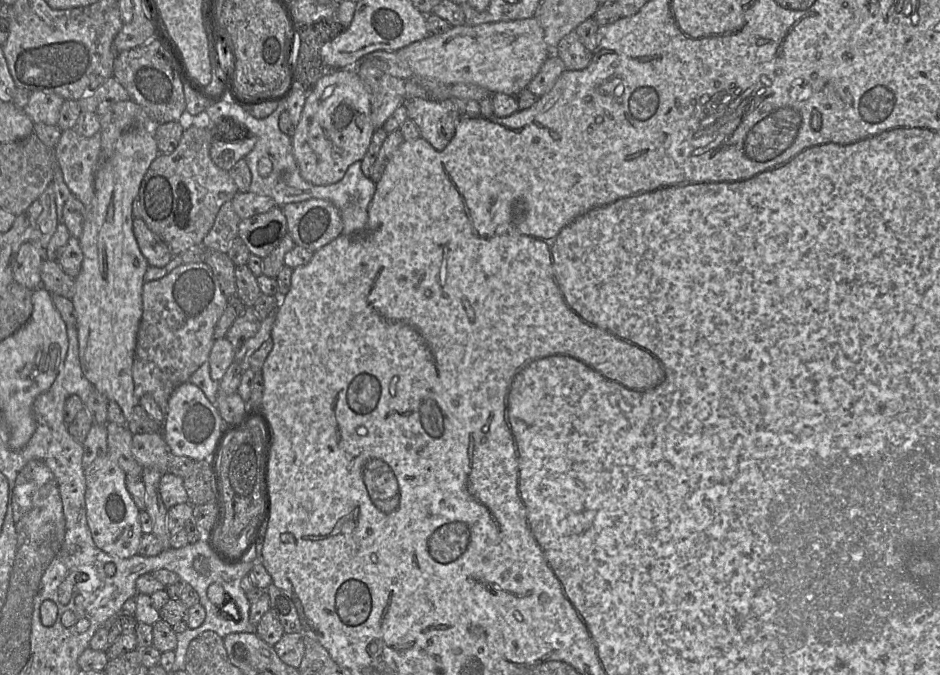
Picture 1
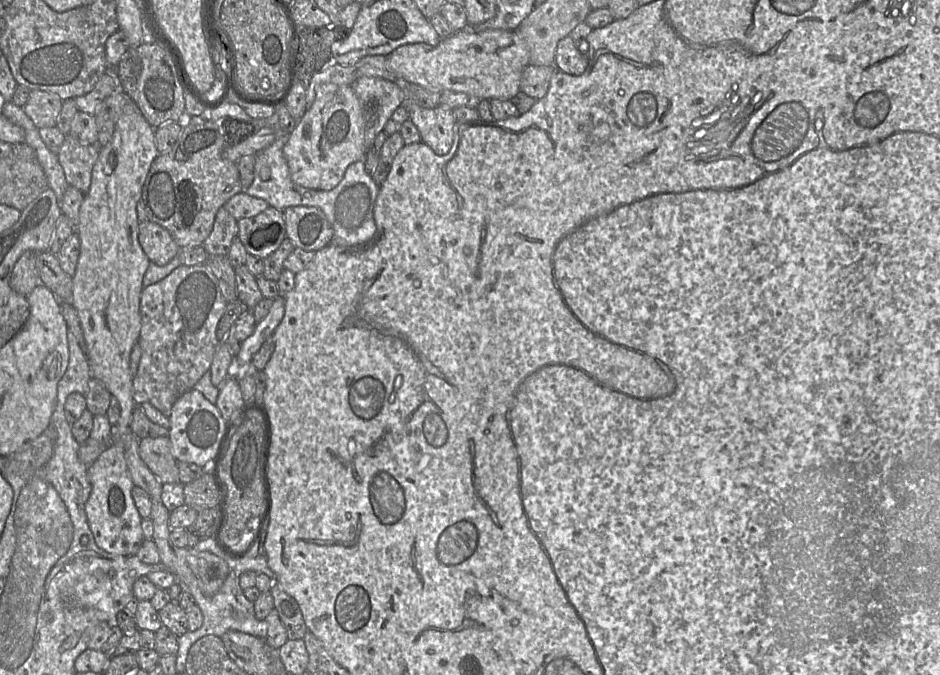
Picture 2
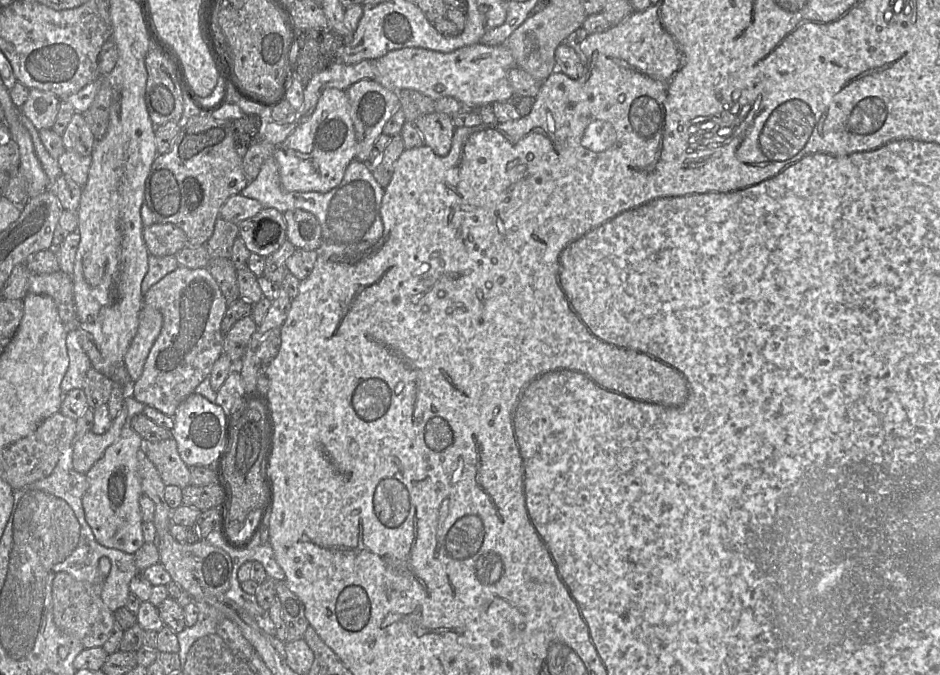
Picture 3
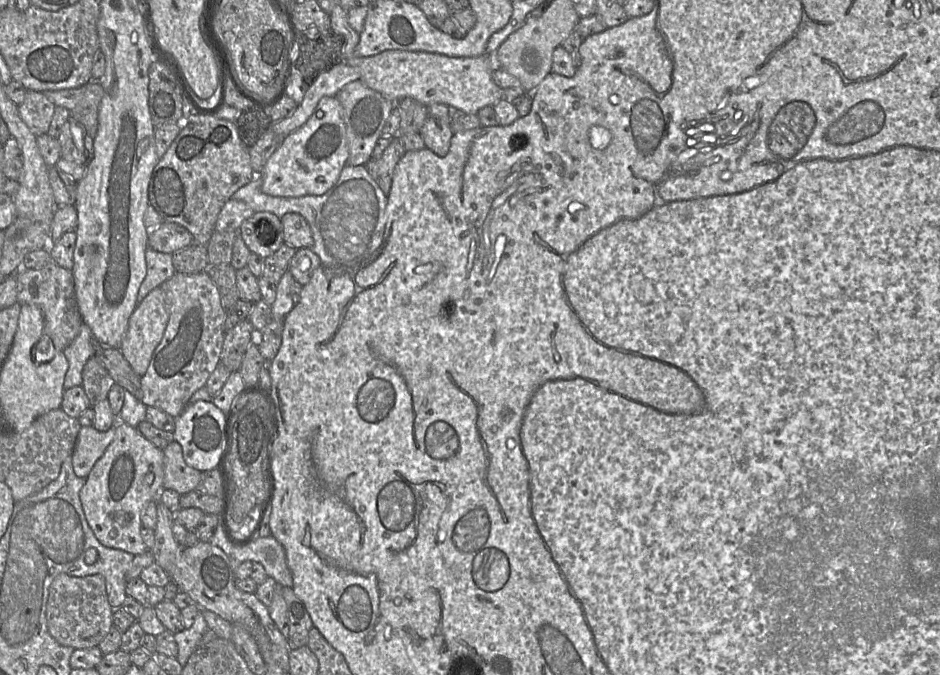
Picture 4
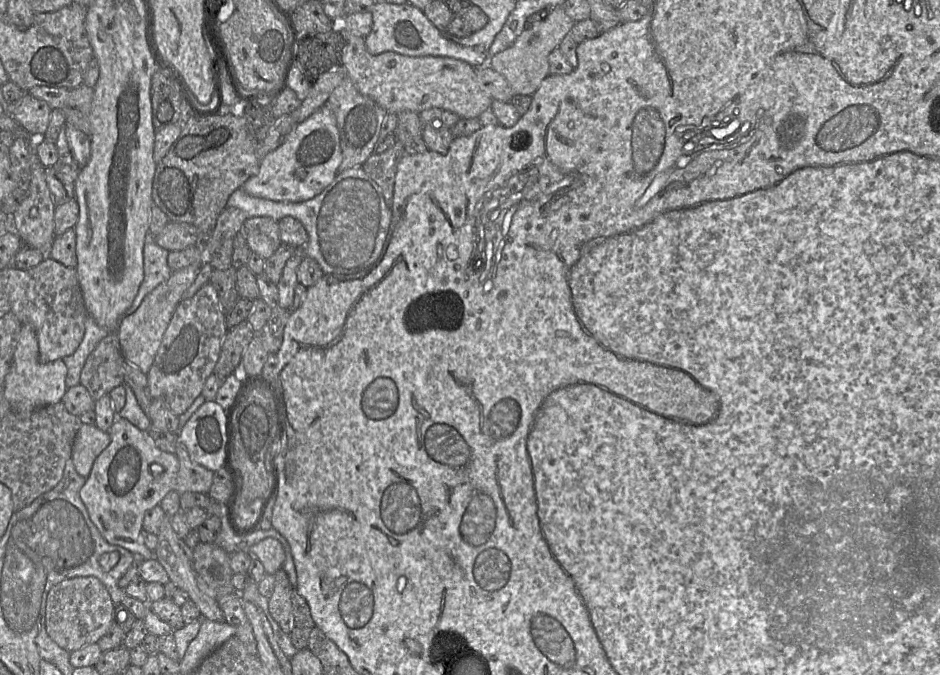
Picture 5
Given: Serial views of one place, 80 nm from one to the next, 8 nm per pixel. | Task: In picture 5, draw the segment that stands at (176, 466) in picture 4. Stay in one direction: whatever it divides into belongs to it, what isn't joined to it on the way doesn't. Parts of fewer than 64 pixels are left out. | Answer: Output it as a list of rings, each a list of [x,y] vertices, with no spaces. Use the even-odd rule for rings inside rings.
[[[180,442],[177,443],[174,454],[179,463],[175,491],[179,494],[184,492],[208,494],[213,482],[214,472],[193,462],[186,448]]]

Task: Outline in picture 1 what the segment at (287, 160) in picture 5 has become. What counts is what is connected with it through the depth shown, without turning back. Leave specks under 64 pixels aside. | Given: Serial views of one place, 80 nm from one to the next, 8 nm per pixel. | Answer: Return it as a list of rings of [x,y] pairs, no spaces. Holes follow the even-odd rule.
[[[357,65],[323,75],[316,82],[314,88],[308,92],[300,121],[291,138],[293,156],[301,177],[315,186],[327,186],[339,182],[351,164],[362,161],[374,132],[370,97],[357,74]]]

